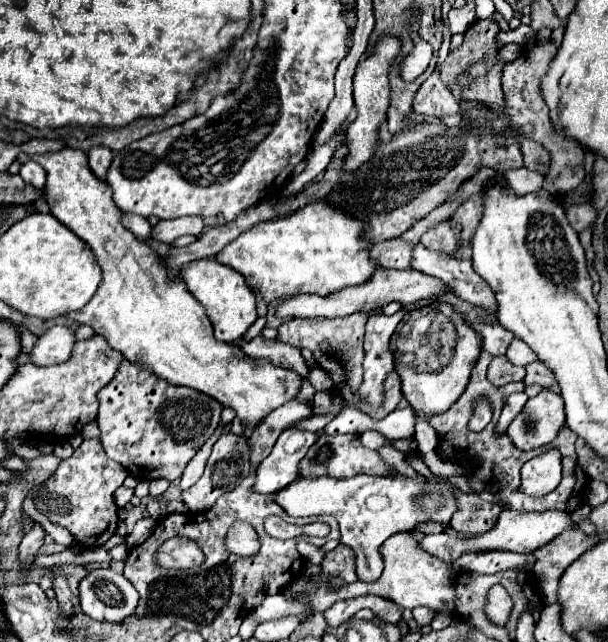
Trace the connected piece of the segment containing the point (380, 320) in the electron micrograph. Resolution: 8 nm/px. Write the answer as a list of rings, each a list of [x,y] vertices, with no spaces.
[[[396,312],[394,316],[372,314],[366,322],[364,336],[364,382],[360,386],[360,396],[366,398],[372,406],[378,406],[384,398],[382,382],[388,372],[394,370],[394,358],[388,348],[390,338],[402,320],[404,312]]]

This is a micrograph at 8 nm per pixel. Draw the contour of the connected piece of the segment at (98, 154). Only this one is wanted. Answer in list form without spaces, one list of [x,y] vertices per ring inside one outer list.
[[[92,146],[88,150],[88,158],[90,158],[90,170],[104,180],[106,176],[106,170],[112,162],[112,150],[106,148],[106,146]]]

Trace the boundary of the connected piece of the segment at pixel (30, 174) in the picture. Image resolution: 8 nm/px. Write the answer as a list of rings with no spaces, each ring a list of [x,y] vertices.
[[[32,160],[26,162],[26,164],[22,164],[20,176],[22,176],[22,180],[24,180],[26,184],[32,184],[36,190],[42,190],[42,188],[44,188],[46,172],[44,172],[44,168],[42,168],[40,164],[36,164],[36,162],[32,162]]]

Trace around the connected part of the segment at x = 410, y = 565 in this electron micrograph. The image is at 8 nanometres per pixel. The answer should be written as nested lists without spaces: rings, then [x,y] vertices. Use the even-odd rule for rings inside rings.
[[[398,532],[390,540],[386,540],[382,544],[382,556],[384,556],[385,565],[382,579],[373,583],[373,586],[368,582],[342,584],[342,590],[334,590],[334,594],[330,594],[330,590],[322,590],[322,586],[318,586],[318,590],[314,590],[314,606],[318,606],[318,612],[324,612],[330,604],[334,604],[338,600],[346,600],[346,598],[354,598],[354,596],[362,596],[362,594],[374,594],[390,598],[392,602],[396,602],[398,606],[408,608],[408,610],[412,610],[416,606],[426,606],[436,612],[454,614],[456,600],[458,600],[454,568],[450,564],[426,554],[424,550],[418,550],[412,532]]]

